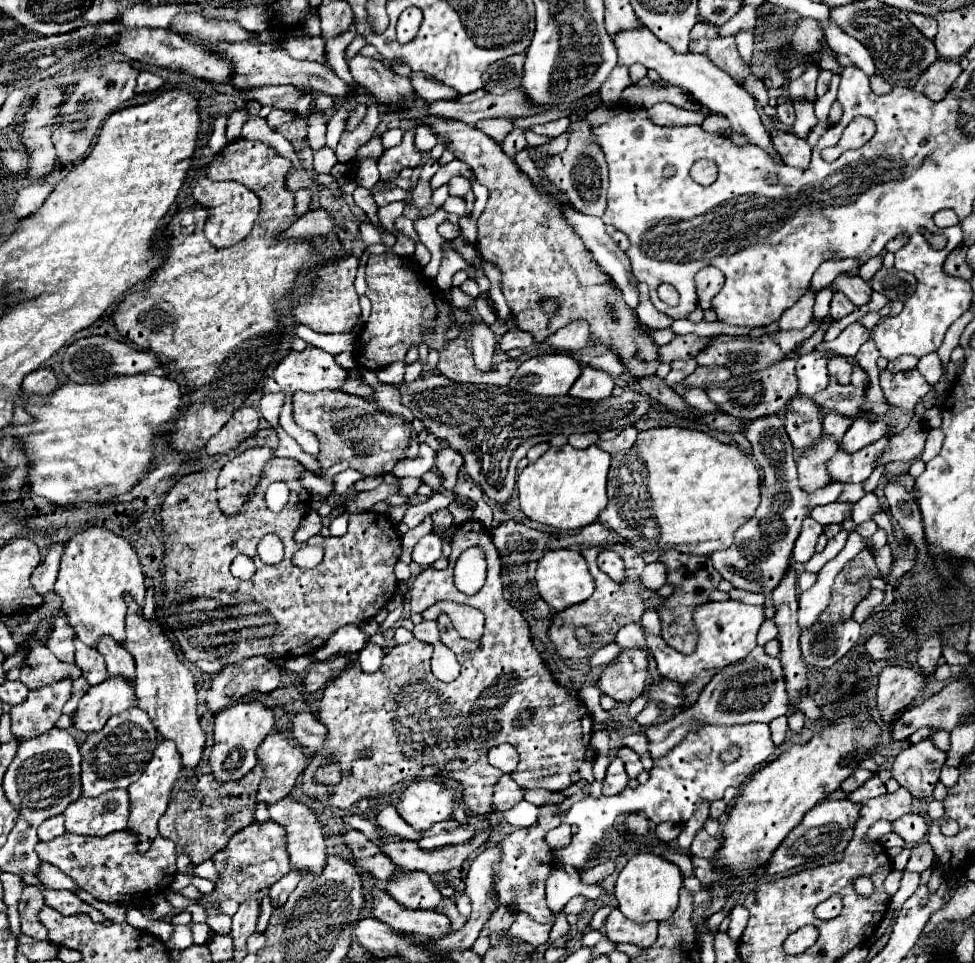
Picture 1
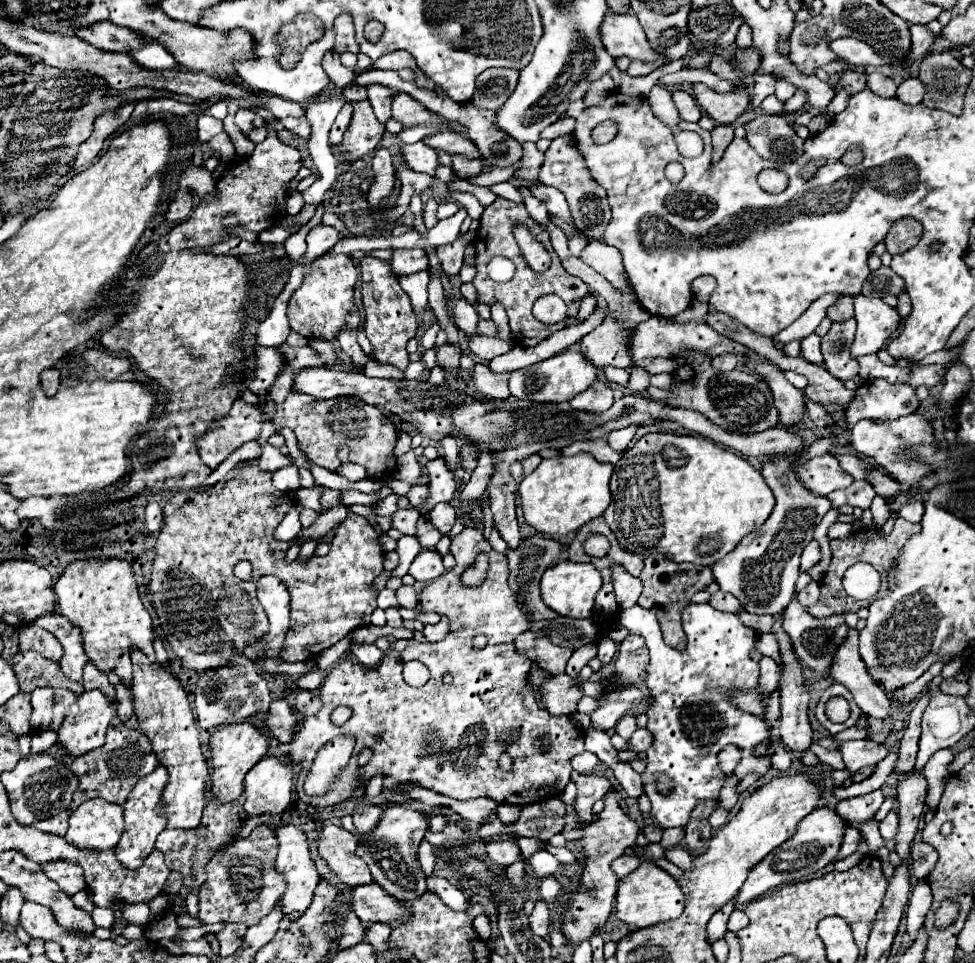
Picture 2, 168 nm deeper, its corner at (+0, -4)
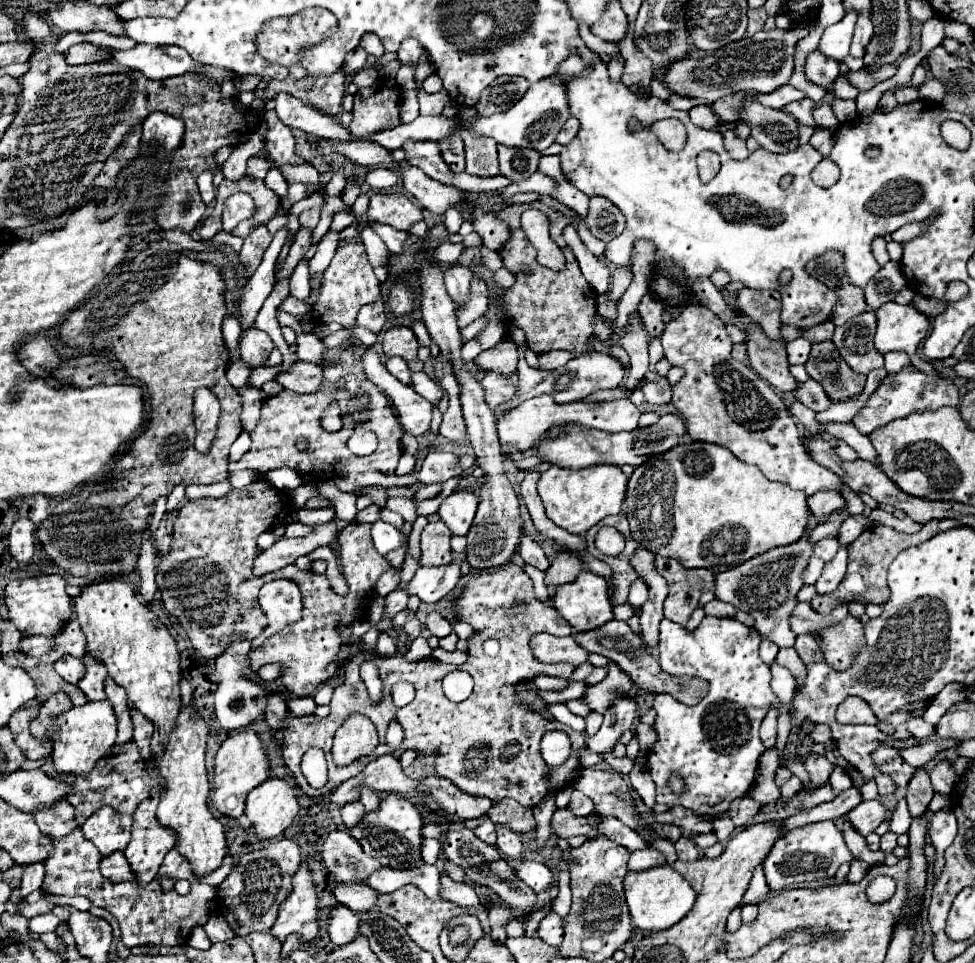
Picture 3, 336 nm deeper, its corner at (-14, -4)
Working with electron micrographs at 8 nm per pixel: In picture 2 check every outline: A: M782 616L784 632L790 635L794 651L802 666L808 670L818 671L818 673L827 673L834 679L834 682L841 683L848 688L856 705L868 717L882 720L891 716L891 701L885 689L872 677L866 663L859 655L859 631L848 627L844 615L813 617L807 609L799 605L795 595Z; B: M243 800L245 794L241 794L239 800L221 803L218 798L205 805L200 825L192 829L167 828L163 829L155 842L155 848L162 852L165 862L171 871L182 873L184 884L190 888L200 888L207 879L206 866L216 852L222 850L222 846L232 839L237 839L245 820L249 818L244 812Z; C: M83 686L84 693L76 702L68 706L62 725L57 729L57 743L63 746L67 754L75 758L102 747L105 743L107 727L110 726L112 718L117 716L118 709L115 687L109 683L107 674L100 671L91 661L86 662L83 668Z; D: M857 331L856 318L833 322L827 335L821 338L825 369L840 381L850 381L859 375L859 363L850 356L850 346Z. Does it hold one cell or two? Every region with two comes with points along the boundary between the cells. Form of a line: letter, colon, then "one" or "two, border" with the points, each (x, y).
A: two, border (851, 628), (845, 641), (835, 653), (828, 673)
B: one
C: two, border (85, 691), (99, 689), (110, 699), (114, 698)
D: one

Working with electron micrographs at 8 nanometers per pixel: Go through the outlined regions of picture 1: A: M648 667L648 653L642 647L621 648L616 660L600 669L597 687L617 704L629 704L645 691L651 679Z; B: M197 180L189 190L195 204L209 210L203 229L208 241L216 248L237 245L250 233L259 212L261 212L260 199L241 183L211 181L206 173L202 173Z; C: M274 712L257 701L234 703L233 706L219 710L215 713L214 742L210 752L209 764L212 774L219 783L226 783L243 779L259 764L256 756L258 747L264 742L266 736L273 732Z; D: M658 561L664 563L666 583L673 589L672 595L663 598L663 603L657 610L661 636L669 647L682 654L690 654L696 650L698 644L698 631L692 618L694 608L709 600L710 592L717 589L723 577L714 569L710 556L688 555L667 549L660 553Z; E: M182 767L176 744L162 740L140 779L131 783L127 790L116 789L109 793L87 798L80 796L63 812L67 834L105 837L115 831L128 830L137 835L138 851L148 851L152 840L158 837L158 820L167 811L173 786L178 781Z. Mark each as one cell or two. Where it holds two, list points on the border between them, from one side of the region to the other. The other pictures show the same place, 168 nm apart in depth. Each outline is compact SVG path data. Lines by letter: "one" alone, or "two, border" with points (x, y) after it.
A: one
B: one
C: one
D: one
E: two, border (127, 790), (129, 814), (127, 816), (126, 829)

